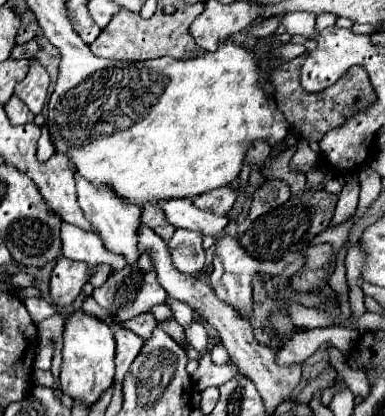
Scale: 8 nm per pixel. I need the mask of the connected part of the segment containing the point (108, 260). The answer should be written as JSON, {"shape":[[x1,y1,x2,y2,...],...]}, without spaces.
{"shape":[[61,222,61,242,63,242,63,256,69,260,83,260,91,266,109,264,115,270,125,266,125,260,117,254,103,250,103,242,95,232,81,230,79,226]]}

